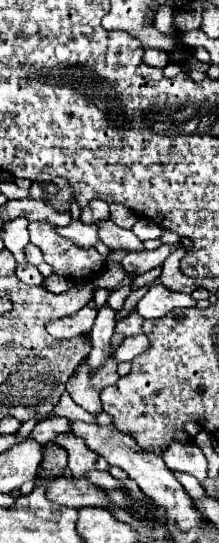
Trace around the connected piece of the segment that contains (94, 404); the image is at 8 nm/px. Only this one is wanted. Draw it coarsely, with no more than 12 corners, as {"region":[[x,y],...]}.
{"region":[[113,334],[109,360],[93,370],[83,360],[67,380],[73,402],[93,416],[101,412],[101,390],[119,380]]}

